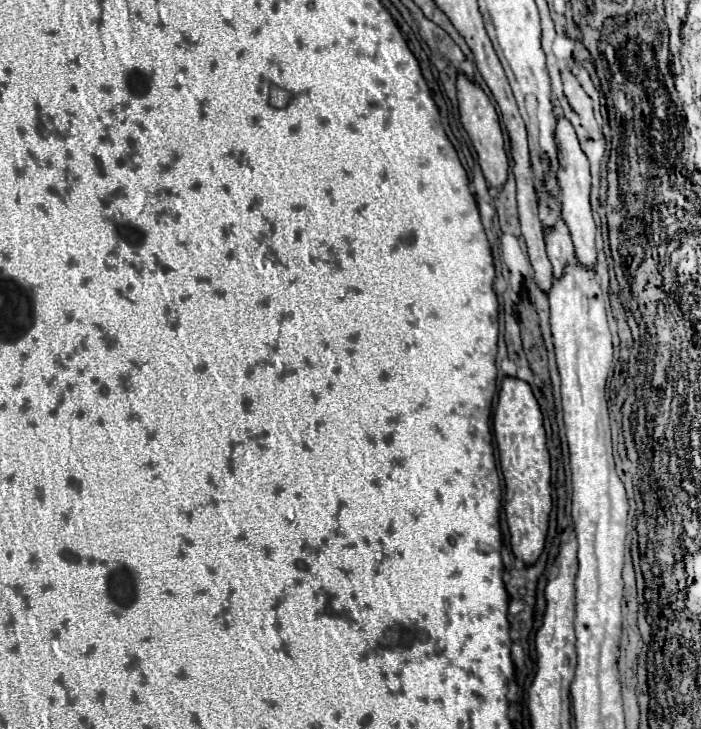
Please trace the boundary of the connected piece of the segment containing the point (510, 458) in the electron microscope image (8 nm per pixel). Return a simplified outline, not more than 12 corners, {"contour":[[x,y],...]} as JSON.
{"contour":[[504,378],[494,436],[512,554],[532,566],[552,508],[532,388]]}

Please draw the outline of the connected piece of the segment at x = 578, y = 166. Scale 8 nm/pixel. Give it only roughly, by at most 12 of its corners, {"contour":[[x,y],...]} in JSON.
{"contour":[[554,102],[562,216],[578,260],[596,264],[590,162]]}

